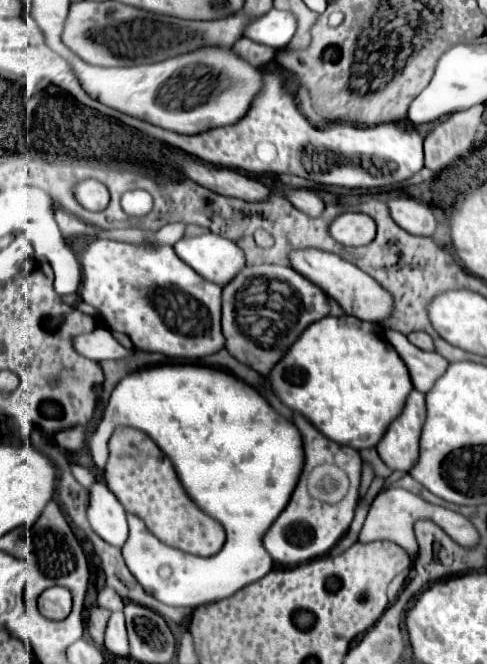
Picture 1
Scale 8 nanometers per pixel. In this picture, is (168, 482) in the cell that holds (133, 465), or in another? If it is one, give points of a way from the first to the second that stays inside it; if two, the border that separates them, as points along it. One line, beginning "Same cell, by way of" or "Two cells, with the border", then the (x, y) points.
Same cell, by way of (142, 475), (160, 479)

